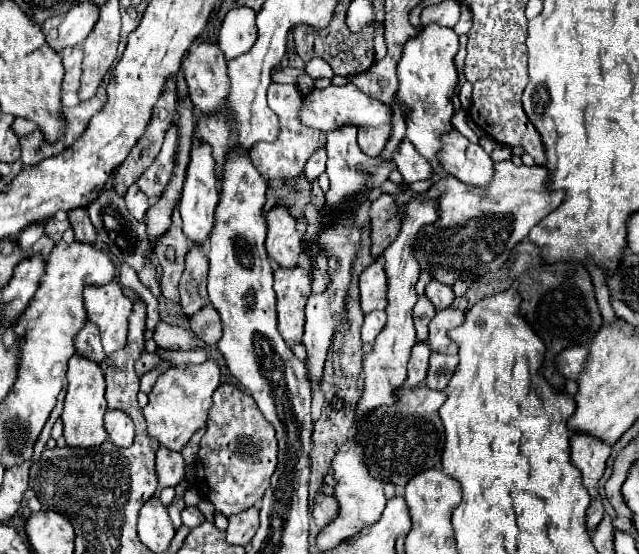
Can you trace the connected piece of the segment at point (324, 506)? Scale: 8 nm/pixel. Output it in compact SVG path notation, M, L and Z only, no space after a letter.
M318 493L314 499L314 521L320 529L324 529L338 515L338 501L324 493Z

